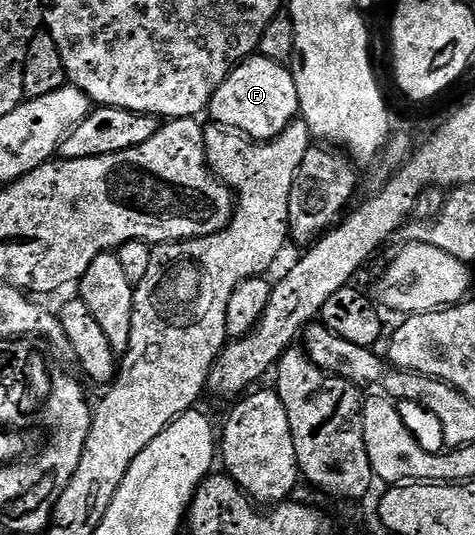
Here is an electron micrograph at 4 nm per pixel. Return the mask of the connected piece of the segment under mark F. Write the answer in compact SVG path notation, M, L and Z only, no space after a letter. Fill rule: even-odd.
M259 55L247 57L233 69L222 87L214 91L211 113L215 124L243 133L253 141L275 141L300 117L298 87L291 68Z

